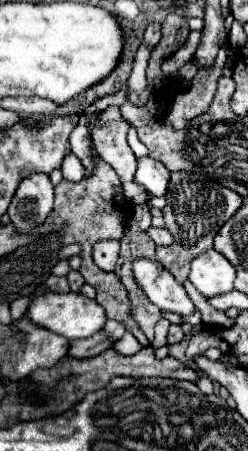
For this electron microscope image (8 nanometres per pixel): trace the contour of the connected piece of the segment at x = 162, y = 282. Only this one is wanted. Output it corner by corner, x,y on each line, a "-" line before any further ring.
136,260
134,262
134,278
144,288
146,296
166,312
176,312
182,318
186,314
194,314
196,306
188,298
182,284
178,284
172,274
150,260

